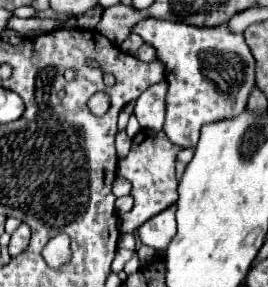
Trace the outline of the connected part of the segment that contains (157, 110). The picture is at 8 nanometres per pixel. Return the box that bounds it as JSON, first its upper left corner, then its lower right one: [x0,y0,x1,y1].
[134,82,166,130]

